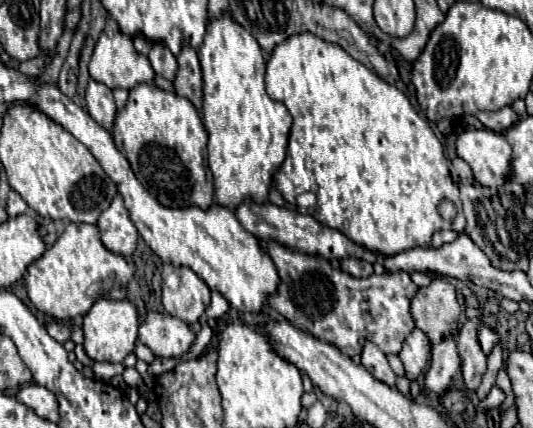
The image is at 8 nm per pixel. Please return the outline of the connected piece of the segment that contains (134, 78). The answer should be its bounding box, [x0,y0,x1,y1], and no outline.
[89,32,155,88]

